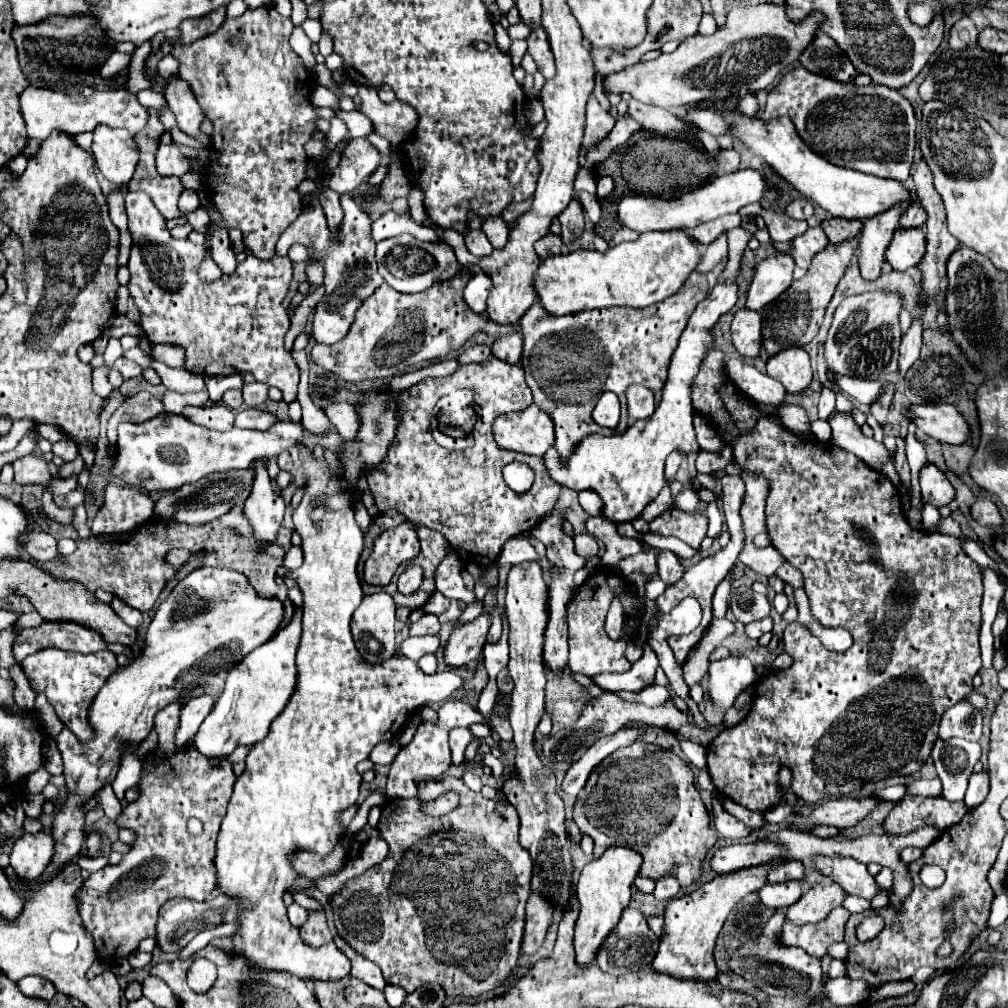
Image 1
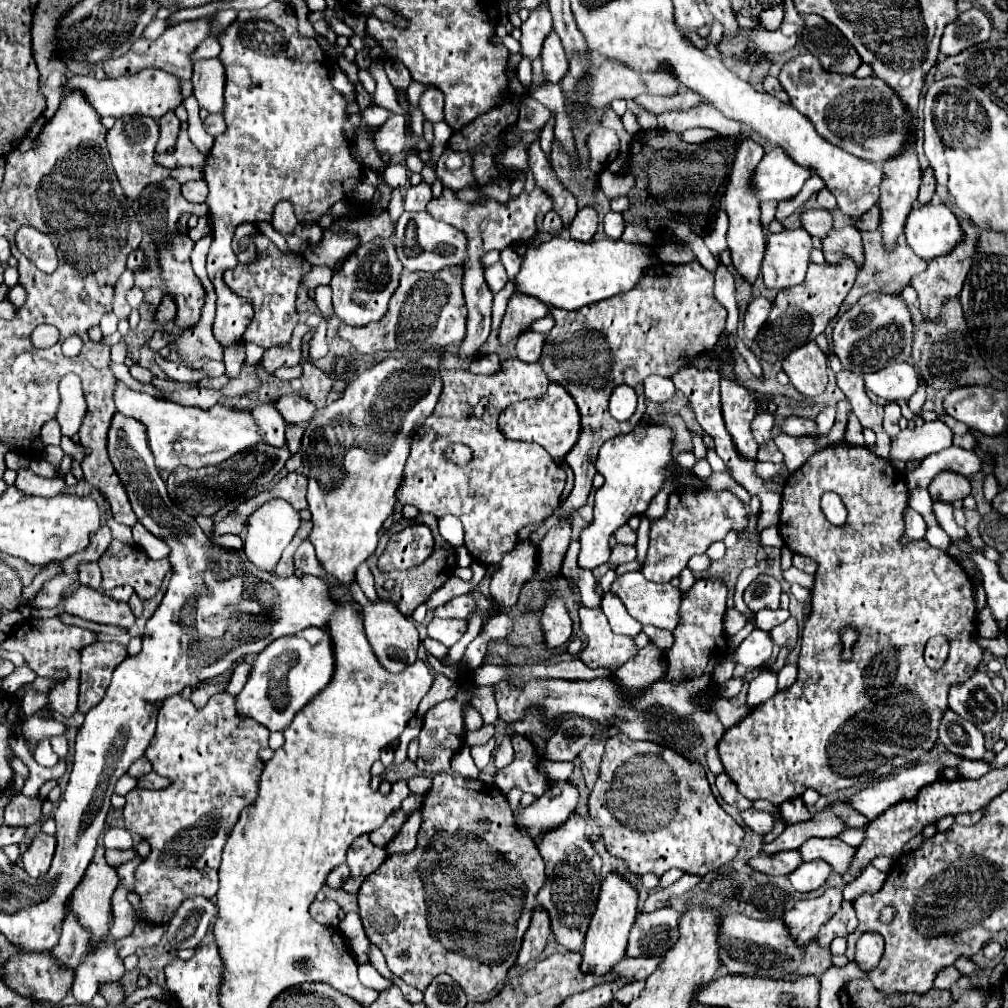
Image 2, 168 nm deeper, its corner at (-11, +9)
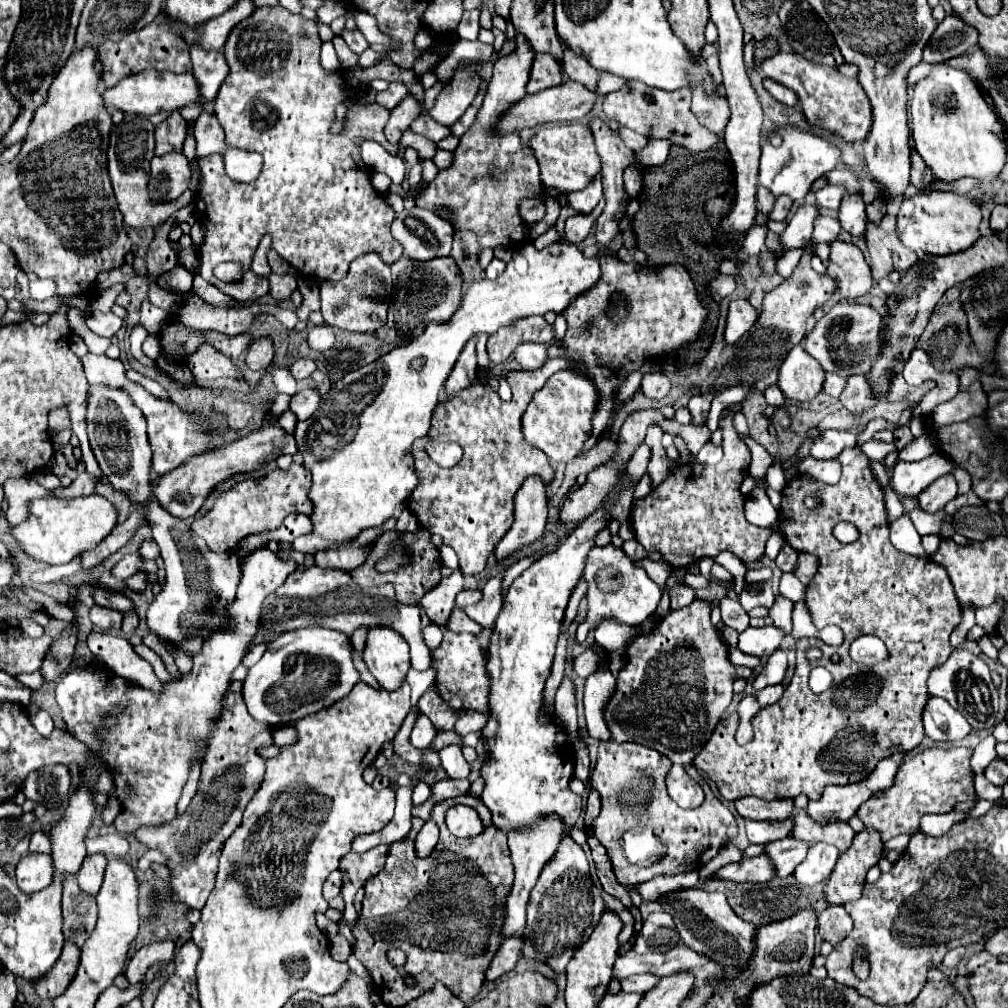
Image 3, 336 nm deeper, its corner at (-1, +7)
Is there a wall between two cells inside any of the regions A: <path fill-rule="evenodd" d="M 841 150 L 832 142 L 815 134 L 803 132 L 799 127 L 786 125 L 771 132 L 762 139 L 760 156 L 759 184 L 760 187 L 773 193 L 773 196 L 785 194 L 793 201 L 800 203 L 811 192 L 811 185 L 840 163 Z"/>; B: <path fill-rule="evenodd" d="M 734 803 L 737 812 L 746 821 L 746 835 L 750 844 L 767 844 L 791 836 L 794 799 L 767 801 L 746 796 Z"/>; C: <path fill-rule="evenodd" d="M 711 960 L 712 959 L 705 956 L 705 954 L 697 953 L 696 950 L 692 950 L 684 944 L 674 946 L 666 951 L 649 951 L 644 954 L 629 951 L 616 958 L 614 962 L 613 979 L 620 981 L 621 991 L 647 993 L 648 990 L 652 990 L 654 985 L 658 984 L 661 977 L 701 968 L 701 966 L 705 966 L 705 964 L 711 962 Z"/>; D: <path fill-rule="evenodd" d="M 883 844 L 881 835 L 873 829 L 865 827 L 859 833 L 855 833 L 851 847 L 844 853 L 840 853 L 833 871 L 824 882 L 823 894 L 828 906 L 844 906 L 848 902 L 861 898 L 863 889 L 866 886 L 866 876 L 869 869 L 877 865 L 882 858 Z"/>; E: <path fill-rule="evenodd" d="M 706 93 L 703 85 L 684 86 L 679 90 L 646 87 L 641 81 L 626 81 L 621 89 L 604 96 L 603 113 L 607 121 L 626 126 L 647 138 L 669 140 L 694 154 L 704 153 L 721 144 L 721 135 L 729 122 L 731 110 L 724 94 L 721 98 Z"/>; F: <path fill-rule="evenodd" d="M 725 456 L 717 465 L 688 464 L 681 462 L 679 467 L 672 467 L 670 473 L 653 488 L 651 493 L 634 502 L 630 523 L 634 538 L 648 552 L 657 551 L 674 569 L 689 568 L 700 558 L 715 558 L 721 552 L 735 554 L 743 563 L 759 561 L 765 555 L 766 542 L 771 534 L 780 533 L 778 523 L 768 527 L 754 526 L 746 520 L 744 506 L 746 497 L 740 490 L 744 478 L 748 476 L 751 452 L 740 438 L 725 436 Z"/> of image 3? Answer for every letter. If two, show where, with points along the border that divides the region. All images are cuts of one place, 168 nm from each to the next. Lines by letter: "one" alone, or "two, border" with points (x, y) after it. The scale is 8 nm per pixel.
A: one
B: two, border (792, 817), (763, 820), (748, 819), (746, 821)
C: two, border (660, 977), (655, 973), (643, 972), (634, 973), (620, 981)
D: one
E: two, border (692, 87), (690, 109), (704, 127), (716, 132), (720, 136)
F: one

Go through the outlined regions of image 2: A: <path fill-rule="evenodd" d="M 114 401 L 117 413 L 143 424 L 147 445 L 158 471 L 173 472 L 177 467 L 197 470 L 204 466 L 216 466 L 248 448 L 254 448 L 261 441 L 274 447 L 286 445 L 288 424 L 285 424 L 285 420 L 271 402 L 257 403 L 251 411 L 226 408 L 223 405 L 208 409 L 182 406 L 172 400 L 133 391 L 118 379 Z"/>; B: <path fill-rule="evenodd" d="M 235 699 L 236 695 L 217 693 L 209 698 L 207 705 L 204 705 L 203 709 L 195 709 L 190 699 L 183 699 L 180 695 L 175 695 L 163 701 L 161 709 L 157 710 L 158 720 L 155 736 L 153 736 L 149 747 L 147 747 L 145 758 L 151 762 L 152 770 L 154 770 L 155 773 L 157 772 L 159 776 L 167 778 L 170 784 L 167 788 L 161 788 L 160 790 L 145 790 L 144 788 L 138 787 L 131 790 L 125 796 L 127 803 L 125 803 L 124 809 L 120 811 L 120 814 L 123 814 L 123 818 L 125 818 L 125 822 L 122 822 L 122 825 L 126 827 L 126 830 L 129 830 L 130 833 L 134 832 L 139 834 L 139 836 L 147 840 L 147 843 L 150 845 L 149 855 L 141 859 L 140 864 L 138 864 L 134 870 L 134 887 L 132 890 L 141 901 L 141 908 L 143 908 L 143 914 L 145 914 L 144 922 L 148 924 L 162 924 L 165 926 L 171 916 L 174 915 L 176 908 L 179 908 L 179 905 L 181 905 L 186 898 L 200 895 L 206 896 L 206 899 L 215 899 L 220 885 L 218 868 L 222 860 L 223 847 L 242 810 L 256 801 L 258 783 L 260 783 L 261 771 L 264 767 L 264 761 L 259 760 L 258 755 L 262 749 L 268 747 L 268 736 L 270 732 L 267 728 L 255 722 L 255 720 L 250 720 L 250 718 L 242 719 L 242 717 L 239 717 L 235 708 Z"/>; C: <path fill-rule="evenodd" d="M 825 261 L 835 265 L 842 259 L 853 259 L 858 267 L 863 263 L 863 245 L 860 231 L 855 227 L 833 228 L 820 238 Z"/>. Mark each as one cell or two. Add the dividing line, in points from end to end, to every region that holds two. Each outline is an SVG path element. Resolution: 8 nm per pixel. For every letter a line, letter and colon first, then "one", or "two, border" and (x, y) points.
A: two, border (251, 411), (250, 413), (256, 421), (262, 440)
B: one
C: one

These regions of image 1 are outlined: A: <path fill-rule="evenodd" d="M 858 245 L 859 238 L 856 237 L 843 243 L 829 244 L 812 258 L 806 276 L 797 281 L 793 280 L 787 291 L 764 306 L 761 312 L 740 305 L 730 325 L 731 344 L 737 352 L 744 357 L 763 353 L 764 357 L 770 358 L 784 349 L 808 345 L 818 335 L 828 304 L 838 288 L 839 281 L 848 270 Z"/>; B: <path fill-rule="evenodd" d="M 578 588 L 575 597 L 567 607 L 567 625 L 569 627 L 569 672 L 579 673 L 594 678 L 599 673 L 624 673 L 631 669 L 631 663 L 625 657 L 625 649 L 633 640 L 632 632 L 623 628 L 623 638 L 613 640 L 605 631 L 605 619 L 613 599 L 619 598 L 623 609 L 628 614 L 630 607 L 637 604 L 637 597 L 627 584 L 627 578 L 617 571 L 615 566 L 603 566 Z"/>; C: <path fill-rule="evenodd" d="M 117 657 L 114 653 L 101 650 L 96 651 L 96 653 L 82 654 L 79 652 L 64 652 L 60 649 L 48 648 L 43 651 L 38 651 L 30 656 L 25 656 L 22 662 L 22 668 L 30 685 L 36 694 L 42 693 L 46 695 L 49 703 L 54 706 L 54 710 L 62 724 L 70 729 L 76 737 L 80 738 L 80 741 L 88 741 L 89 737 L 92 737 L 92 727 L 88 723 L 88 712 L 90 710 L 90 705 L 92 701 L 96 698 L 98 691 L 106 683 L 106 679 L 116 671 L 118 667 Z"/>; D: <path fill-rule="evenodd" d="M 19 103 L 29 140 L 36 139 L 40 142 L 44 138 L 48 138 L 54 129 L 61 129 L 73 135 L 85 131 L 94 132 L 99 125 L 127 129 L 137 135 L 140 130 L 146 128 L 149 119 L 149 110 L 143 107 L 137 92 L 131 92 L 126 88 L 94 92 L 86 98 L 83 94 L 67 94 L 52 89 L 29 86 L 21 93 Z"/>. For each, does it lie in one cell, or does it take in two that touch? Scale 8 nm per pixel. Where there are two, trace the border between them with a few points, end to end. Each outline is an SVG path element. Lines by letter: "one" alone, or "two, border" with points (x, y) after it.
A: two, border (761, 312), (760, 347), (762, 352)
B: one
C: one
D: one

